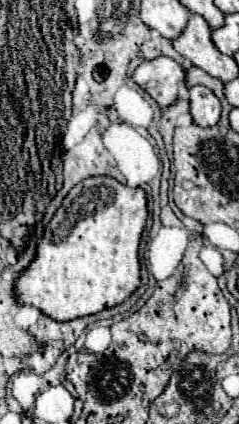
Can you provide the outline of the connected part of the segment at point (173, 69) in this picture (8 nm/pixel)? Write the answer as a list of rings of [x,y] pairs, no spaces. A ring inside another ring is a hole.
[[[155,57],[143,61],[133,75],[135,83],[145,87],[145,91],[161,105],[173,105],[177,101],[177,89],[185,83],[185,69],[171,57]]]

